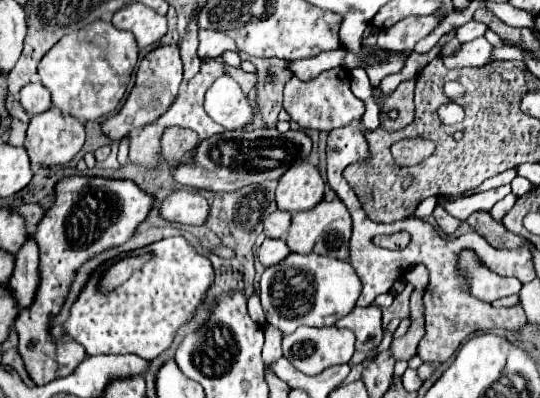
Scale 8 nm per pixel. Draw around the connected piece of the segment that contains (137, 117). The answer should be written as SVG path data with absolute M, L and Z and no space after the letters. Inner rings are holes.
M163 45L163 47L149 51L139 63L135 85L133 85L123 109L115 117L111 117L103 123L103 131L111 139L119 141L125 135L133 133L135 129L139 129L147 123L153 123L175 101L181 79L183 79L183 61L181 61L181 55L179 55L179 45Z

